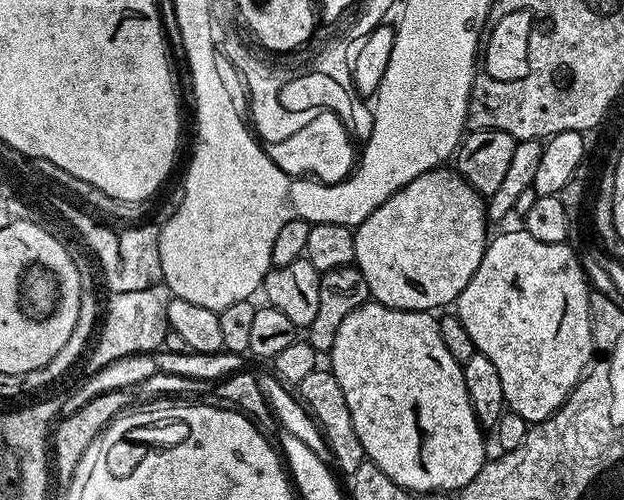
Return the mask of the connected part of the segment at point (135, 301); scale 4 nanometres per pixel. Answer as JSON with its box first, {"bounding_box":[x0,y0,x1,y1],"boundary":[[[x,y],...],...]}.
{"bounding_box":[90,283,173,370],"boundary":[[[161,283],[146,287],[142,291],[113,293],[107,299],[108,306],[105,309],[103,306],[98,336],[90,349],[93,370],[102,369],[112,361],[122,360],[124,357],[157,352],[163,346],[166,335],[170,332],[166,307],[170,307],[173,299],[167,285]]]}

